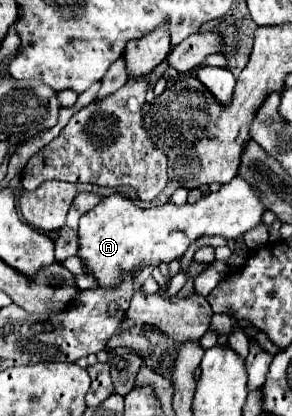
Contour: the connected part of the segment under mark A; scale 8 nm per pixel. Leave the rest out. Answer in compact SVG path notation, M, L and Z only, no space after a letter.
M235 175L231 183L221 185L219 191L201 197L197 203L139 209L133 199L123 195L111 195L101 199L91 211L79 219L79 251L77 257L85 265L85 273L91 275L97 287L115 289L125 277L137 277L145 267L157 267L179 259L185 249L203 235L219 235L225 239L239 239L245 231L257 227L267 211L259 199L255 187L241 175Z

